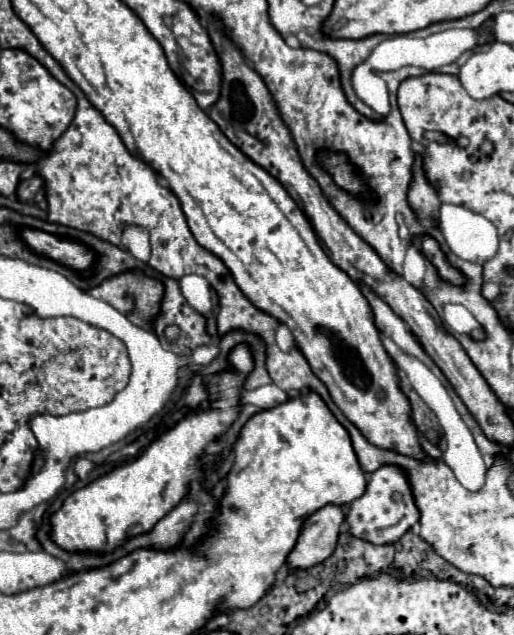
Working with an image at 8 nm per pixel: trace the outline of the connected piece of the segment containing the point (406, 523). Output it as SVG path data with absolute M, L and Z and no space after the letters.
M383 465L381 469L373 471L369 475L365 493L349 505L347 521L349 531L355 537L367 539L371 543L395 543L395 539L401 539L411 525L419 521L419 509L411 493L407 473L399 465Z

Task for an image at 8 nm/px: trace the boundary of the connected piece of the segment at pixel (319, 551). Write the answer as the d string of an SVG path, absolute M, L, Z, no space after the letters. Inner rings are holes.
M327 505L315 511L301 535L299 543L289 555L289 569L291 567L313 567L331 555L335 549L337 537L345 523L345 505Z

